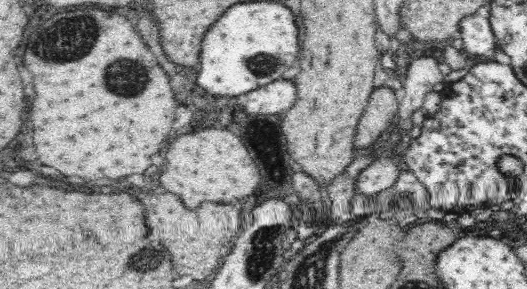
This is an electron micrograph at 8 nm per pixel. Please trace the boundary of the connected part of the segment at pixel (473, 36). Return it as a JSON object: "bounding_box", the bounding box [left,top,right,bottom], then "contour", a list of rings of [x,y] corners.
{"bounding_box":[460,16,496,56],"contour":[[[470,16],[460,24],[460,37],[463,40],[464,53],[474,56],[492,56],[496,50],[496,36],[492,32],[490,20],[482,16]]]}

